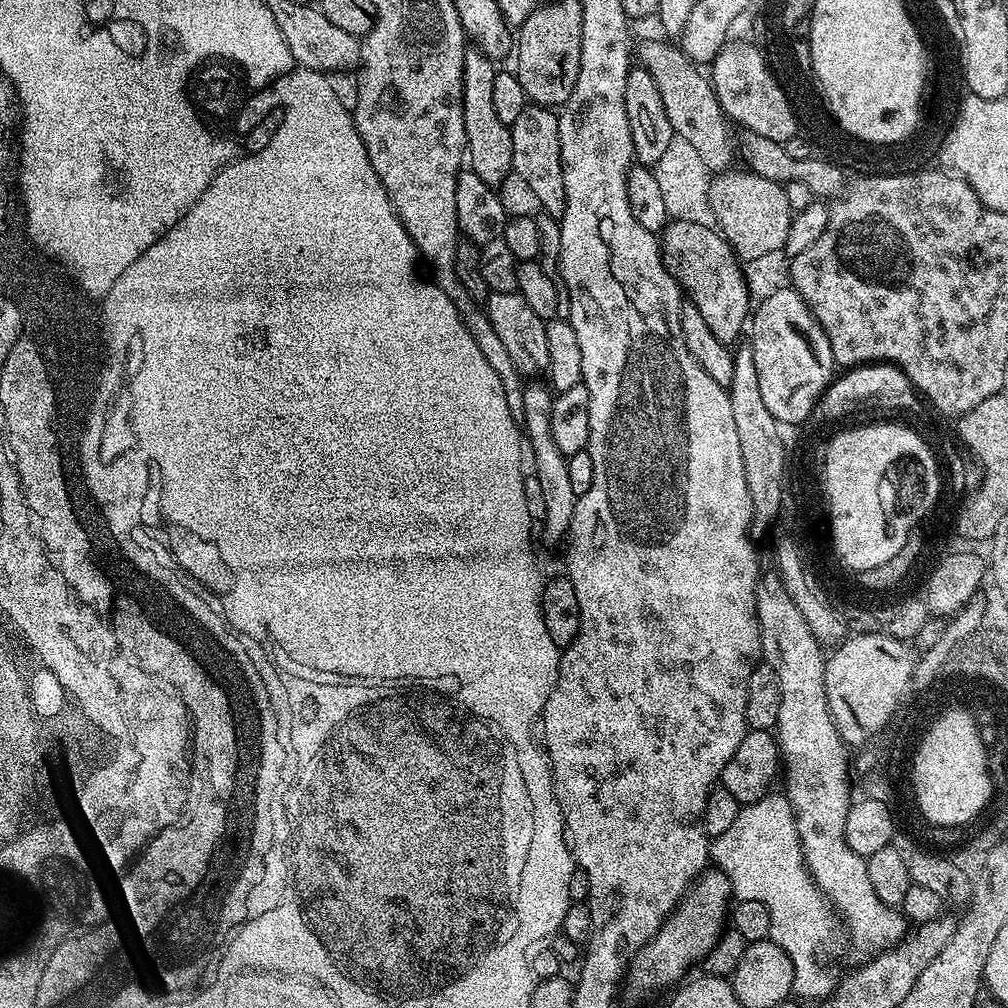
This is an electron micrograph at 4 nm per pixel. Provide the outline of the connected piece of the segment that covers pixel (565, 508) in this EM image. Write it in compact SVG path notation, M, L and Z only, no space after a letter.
M528 382L524 385L524 418L522 430L526 435L526 444L532 447L532 464L534 474L542 482L543 497L546 498L546 514L542 521L544 536L550 543L556 544L568 535L568 527L574 518L576 495L574 486L570 483L570 466L568 457L558 450L558 442L554 442L552 433L552 401L554 392L547 383Z

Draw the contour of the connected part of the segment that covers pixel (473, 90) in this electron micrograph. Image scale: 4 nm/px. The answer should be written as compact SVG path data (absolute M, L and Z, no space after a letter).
M472 46L464 53L464 86L462 90L464 102L464 125L466 126L467 159L471 171L482 178L482 182L500 186L508 174L512 172L512 130L498 113L494 111L494 78L498 71L493 57L479 48Z

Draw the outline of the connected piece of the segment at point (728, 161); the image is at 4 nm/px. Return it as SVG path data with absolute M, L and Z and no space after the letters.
M659 39L642 41L635 49L634 56L639 67L645 68L658 85L658 94L662 97L662 106L666 106L666 118L670 118L673 133L698 150L709 173L719 174L731 169L732 159L737 159L738 148L734 143L730 121L718 102L711 79L705 73L704 76L700 73L703 71L696 61L691 60L679 46L667 39Z

